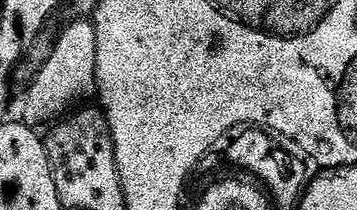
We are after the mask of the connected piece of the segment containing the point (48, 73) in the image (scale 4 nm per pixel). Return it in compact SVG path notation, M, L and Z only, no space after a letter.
M86 17L75 18L75 23L70 23L58 35L50 56L42 63L38 76L30 83L26 91L24 109L20 115L23 123L28 127L40 129L56 123L65 118L76 106L79 106L86 94L93 92L96 87L96 29L93 22Z

